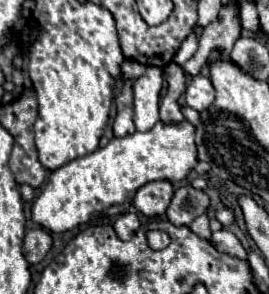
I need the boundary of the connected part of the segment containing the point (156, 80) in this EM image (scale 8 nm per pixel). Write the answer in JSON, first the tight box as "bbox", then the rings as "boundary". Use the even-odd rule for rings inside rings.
{"bbox":[133,66,163,132],"boundary":[[[147,66],[145,74],[133,84],[135,114],[133,122],[139,132],[151,130],[159,122],[159,90],[163,84],[163,70]]]}

